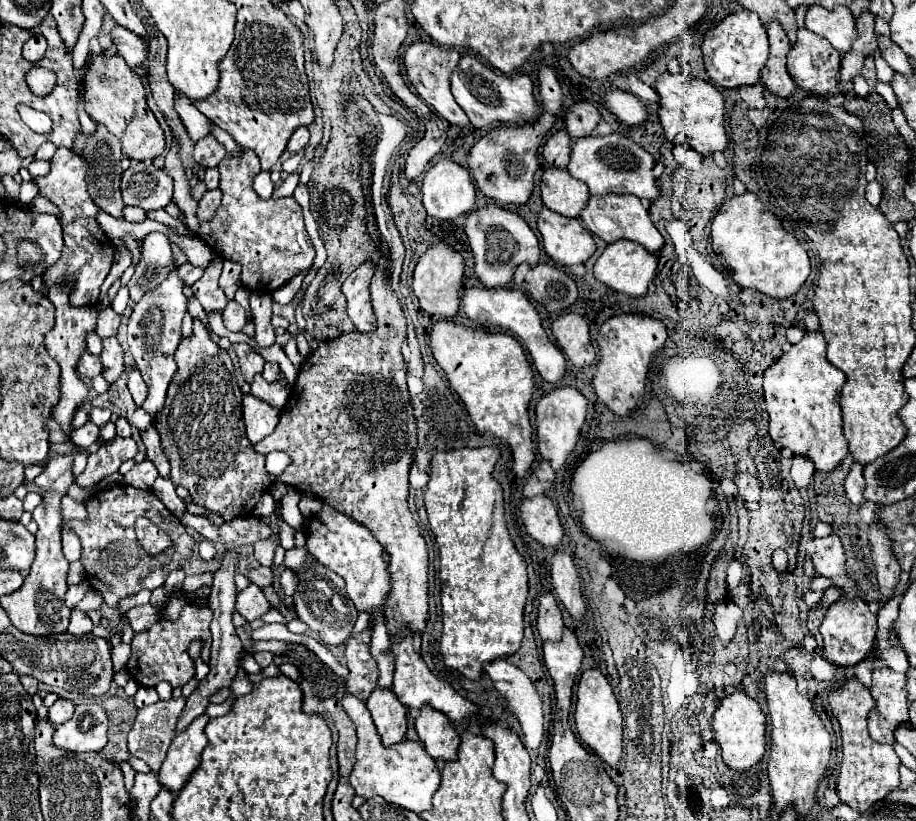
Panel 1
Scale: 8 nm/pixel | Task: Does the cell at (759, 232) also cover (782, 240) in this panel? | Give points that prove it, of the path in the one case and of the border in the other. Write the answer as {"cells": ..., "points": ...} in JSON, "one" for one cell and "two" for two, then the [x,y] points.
{"cells":"one","points":[[771,234]]}

